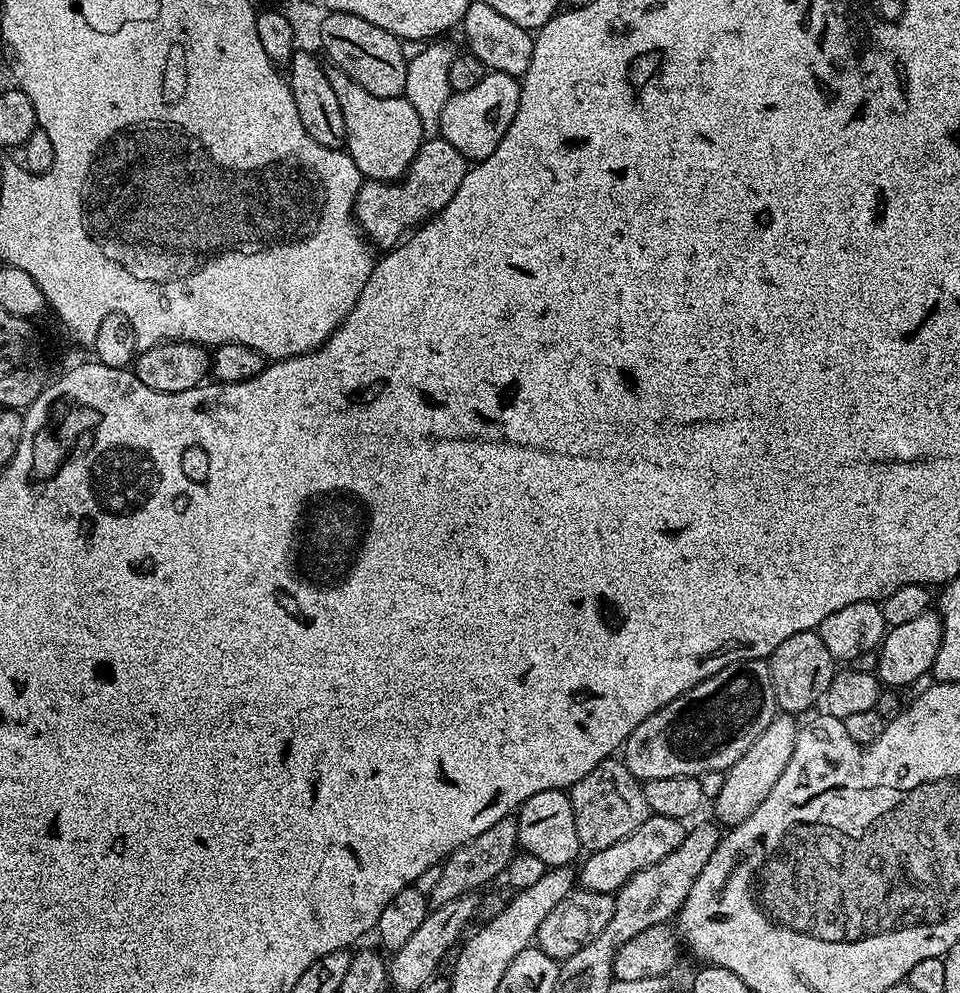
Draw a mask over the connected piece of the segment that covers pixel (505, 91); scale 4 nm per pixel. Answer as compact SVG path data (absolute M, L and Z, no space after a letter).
M489 71L470 90L464 90L462 93L452 92L442 108L439 139L450 142L450 146L454 146L454 150L458 150L458 154L462 154L469 162L479 162L490 158L490 154L494 154L498 142L502 142L506 130L514 122L514 114L518 114L519 101L520 80L510 74Z

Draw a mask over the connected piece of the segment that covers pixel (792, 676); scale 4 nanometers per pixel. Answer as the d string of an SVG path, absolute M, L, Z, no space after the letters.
M816 630L799 632L786 638L786 642L782 642L782 646L778 646L767 657L767 662L776 706L784 714L801 714L807 708L819 705L838 670L837 660L830 654L830 650L826 650L826 642L822 642L820 633Z

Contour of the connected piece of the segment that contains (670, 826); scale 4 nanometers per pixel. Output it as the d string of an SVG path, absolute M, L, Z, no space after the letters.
M649 814L646 822L638 826L622 842L614 842L614 846L606 846L606 850L589 852L583 857L584 865L578 868L578 884L585 892L607 892L615 894L638 870L646 870L646 866L654 866L654 862L662 862L666 854L674 854L678 846L682 846L686 824L683 820L666 818Z

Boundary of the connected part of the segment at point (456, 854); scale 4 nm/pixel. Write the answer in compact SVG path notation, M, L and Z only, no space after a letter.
M509 818L502 822L494 822L490 830L478 834L478 838L466 842L458 850L451 852L447 860L441 863L442 878L439 879L439 883L435 885L430 895L431 903L439 906L446 902L454 902L459 896L475 893L477 891L475 888L483 889L491 885L495 881L492 880L495 876L503 877L508 863L518 851L519 843L515 819Z

